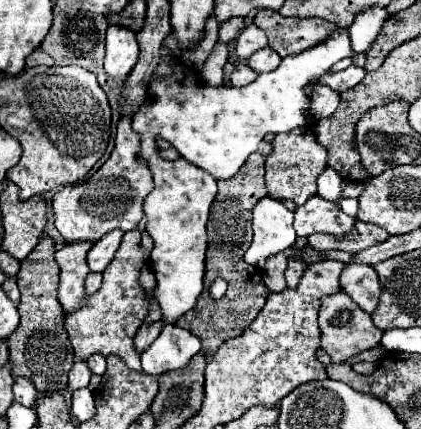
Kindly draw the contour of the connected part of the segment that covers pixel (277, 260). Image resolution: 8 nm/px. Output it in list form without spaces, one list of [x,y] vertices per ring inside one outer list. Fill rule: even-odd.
[[[285,249],[283,253],[277,253],[277,255],[267,259],[267,263],[265,263],[265,285],[269,287],[269,291],[279,293],[279,291],[283,291],[287,287],[285,279],[283,279],[283,271],[287,267],[289,255],[293,255],[295,251],[297,249]]]

